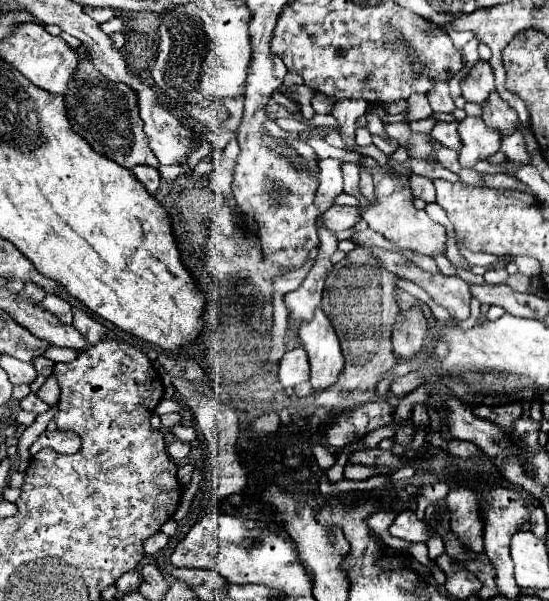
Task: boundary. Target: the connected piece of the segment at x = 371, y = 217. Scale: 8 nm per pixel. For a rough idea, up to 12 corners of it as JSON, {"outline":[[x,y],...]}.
{"outline":[[370,156],[374,202],[362,218],[400,248],[444,252],[446,230],[416,210],[410,182]]}

